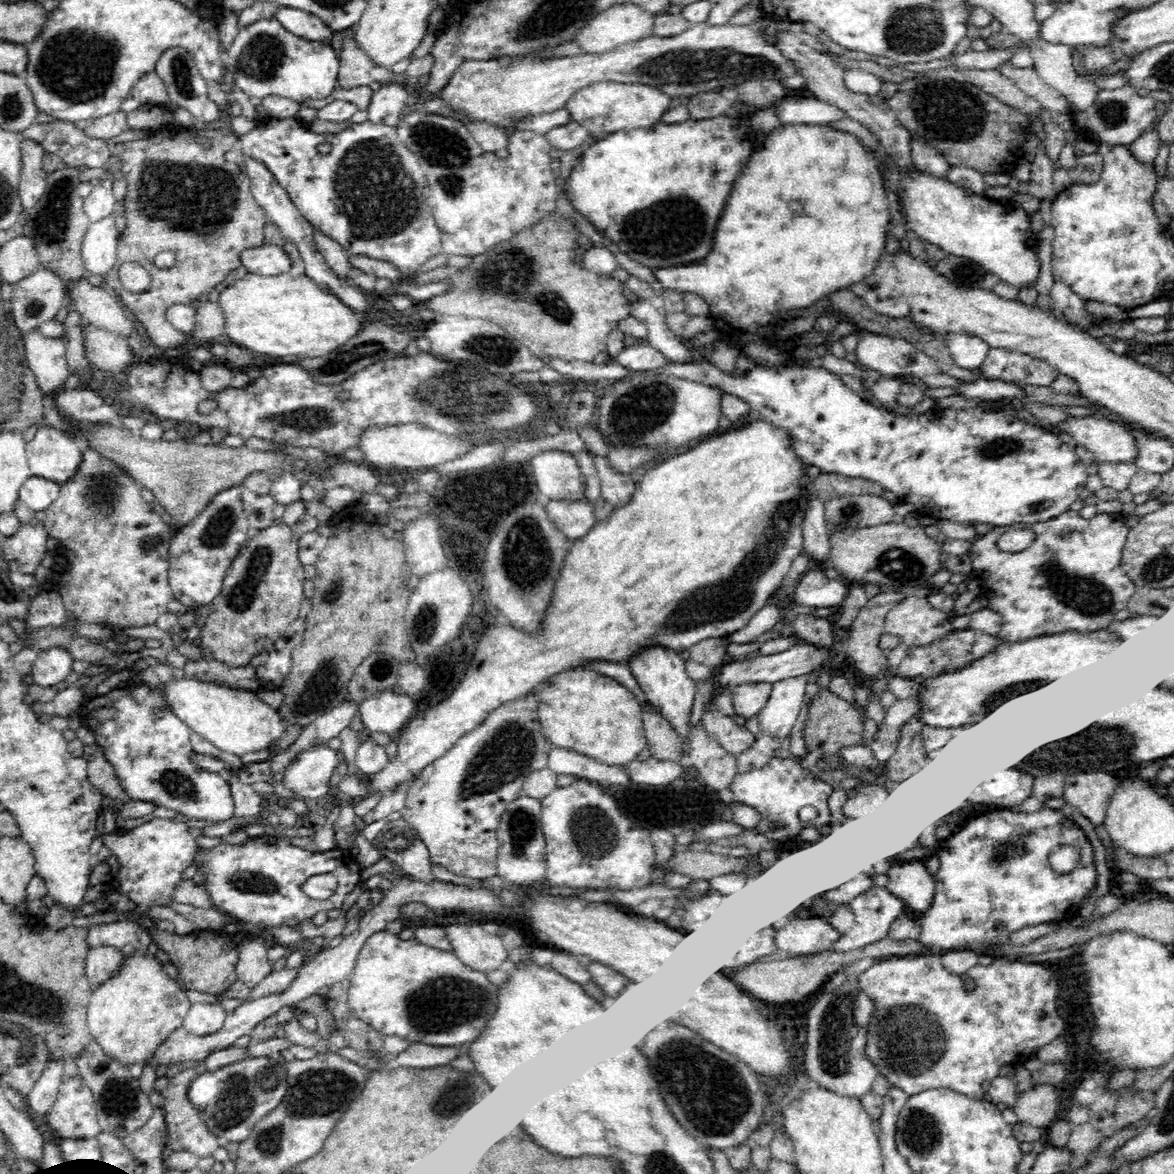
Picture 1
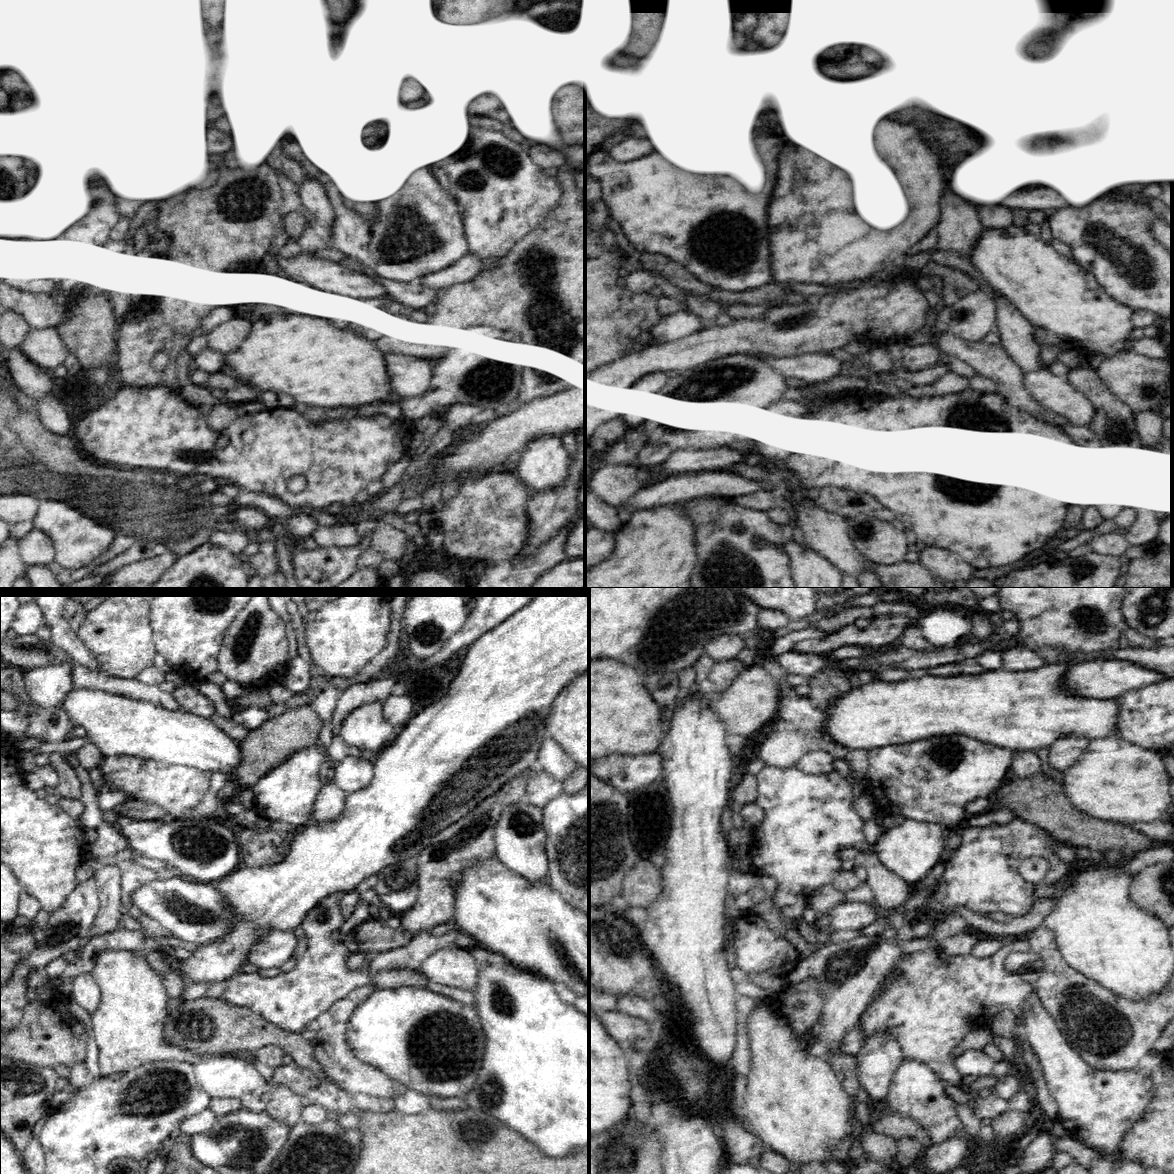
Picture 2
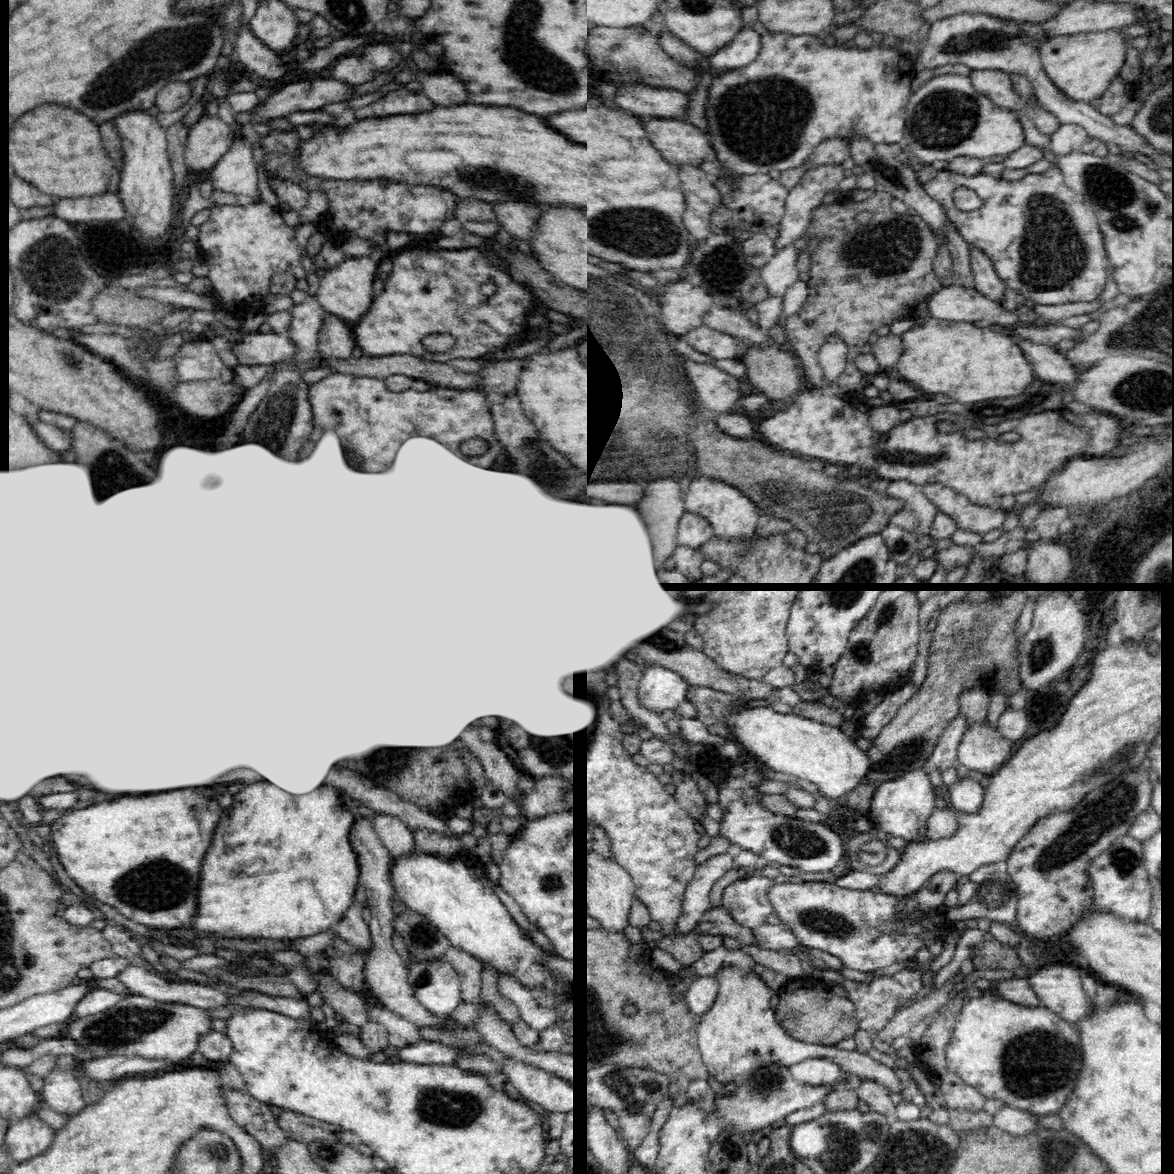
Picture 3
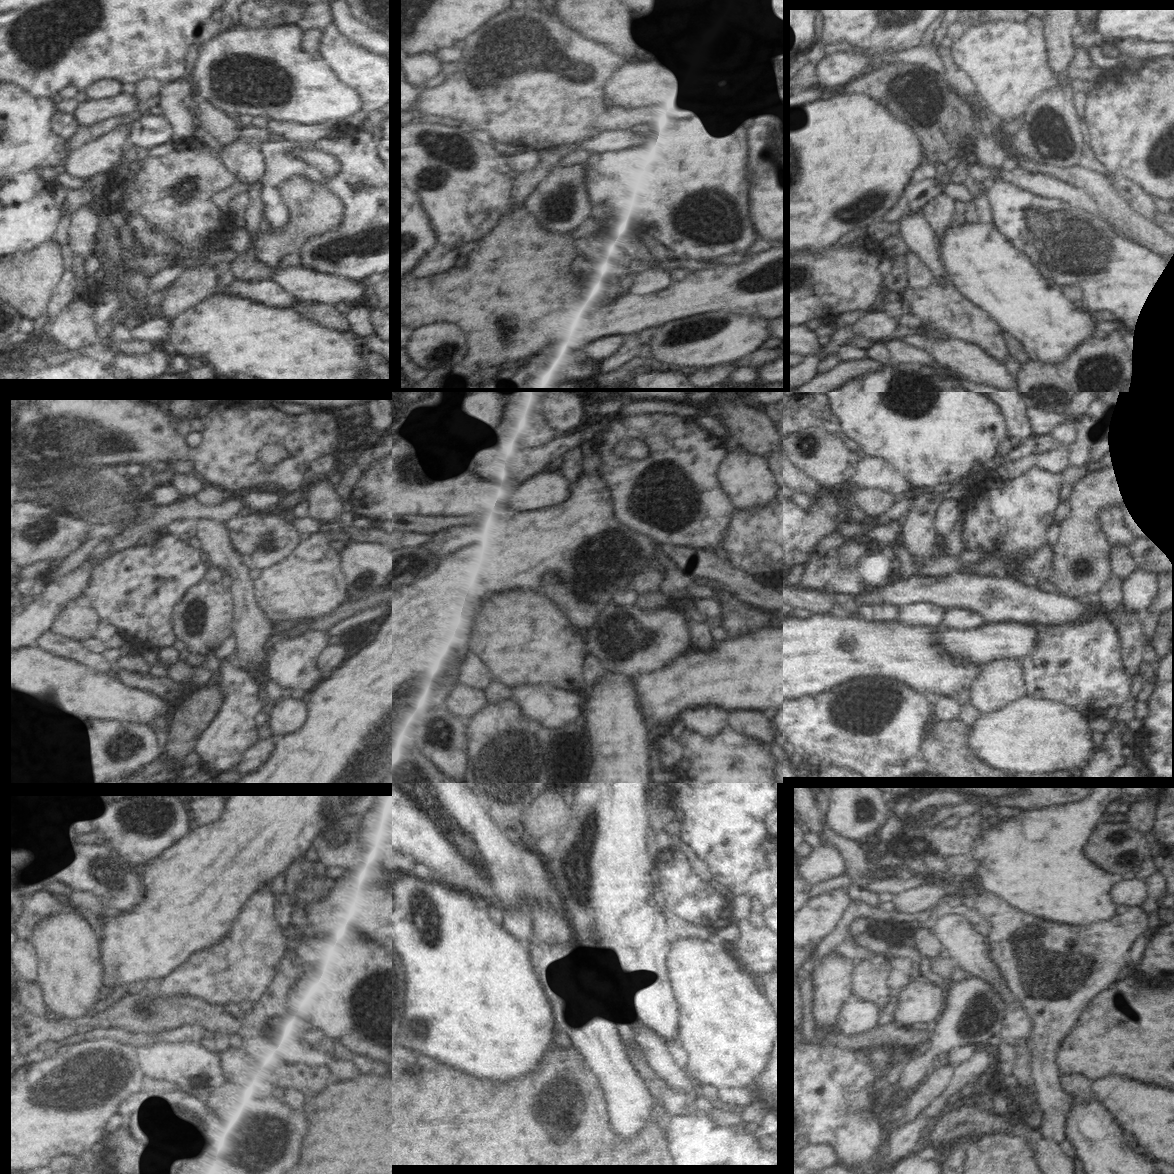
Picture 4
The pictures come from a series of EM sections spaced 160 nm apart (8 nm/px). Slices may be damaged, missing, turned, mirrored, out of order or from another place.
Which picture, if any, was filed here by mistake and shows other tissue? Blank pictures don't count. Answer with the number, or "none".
none

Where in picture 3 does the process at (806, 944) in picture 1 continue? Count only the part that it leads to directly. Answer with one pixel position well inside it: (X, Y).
(260, 349)

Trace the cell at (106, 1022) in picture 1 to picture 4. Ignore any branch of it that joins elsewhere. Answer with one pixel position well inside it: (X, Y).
(71, 975)

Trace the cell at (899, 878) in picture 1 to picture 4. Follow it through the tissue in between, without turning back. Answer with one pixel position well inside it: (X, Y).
(856, 808)

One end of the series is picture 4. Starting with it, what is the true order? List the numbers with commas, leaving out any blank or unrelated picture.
4, 2, 3, 1

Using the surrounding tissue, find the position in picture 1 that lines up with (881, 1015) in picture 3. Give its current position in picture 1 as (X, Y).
(275, 962)

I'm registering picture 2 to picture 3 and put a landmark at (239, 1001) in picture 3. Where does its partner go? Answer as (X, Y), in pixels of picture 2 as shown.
(786, 359)

